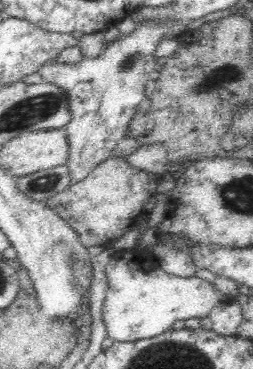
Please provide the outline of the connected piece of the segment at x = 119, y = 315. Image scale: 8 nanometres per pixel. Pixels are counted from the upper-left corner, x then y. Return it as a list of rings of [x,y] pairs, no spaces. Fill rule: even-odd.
[[[108,258],[105,271],[107,288],[101,318],[106,336],[117,342],[153,338],[172,328],[177,320],[210,316],[211,310],[230,300],[213,283],[196,275],[180,277],[159,268],[145,270],[138,262],[125,258]]]

